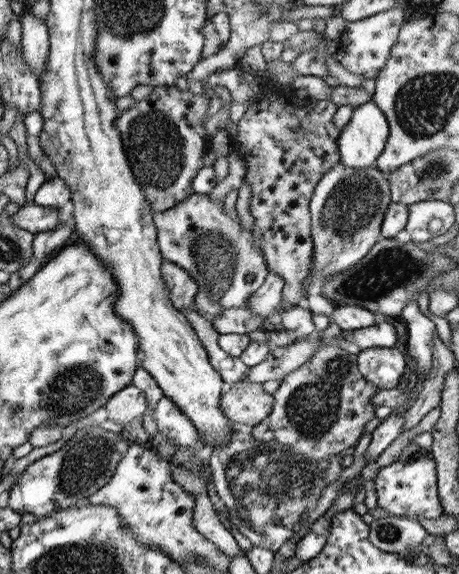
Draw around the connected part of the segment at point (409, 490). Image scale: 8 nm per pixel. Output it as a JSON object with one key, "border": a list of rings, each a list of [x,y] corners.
{"border":[[[416,458],[414,462],[396,462],[379,469],[374,482],[377,507],[393,517],[412,519],[436,519],[443,515],[437,493],[435,469],[427,458]]]}

